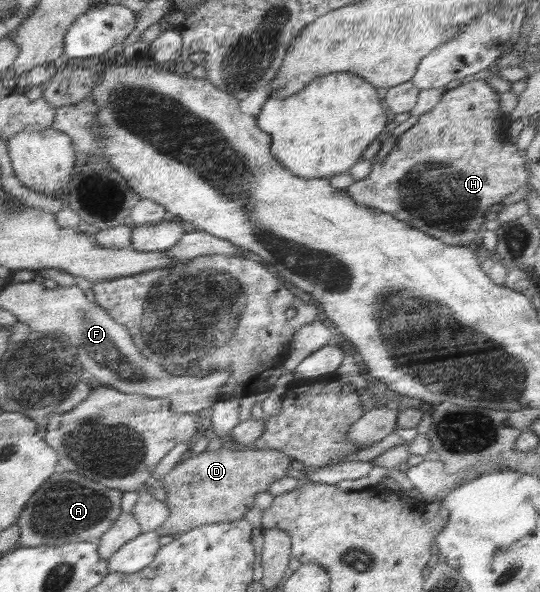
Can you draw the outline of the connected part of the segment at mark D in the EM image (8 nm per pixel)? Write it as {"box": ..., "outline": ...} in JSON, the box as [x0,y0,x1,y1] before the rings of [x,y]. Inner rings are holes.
{"box":[155,447,293,536],"outline":[[[192,447],[192,452],[180,461],[168,474],[161,477],[160,484],[166,491],[163,501],[170,510],[170,515],[155,531],[158,536],[179,536],[200,524],[217,523],[220,521],[240,520],[252,508],[254,496],[258,492],[268,491],[268,486],[276,480],[292,473],[293,458],[282,451],[274,449],[229,450],[221,447],[216,451],[198,451]]]}

